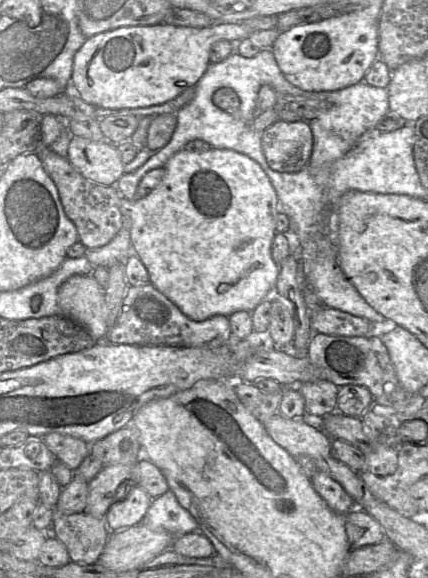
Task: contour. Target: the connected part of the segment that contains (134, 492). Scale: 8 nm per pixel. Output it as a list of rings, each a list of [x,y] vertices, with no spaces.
[[[133,486],[122,501],[115,501],[106,512],[108,530],[123,530],[139,525],[151,501],[152,498],[140,486]]]

